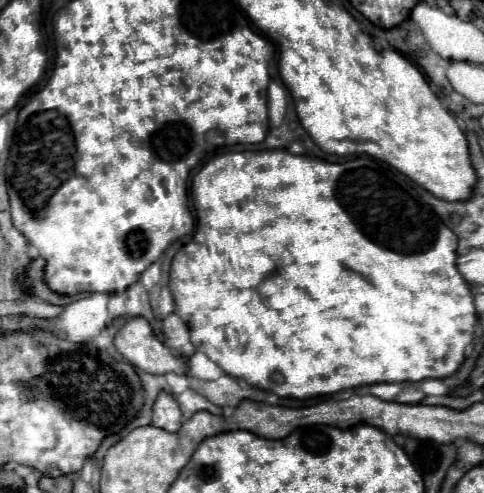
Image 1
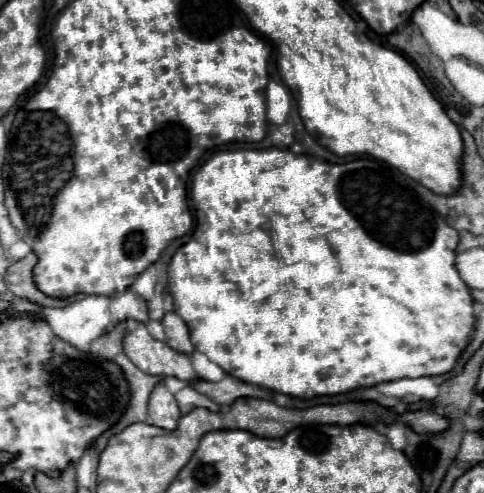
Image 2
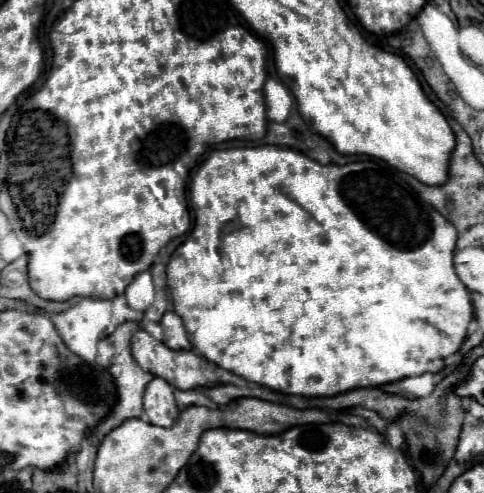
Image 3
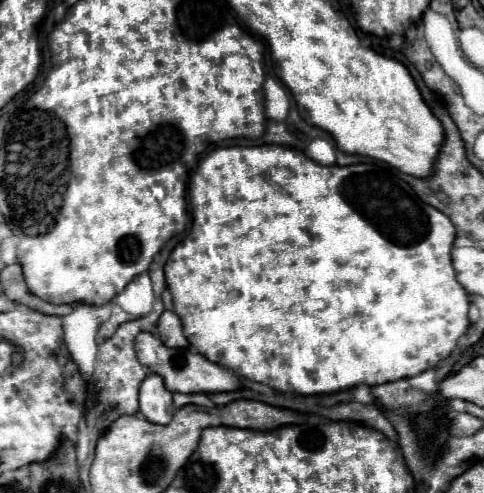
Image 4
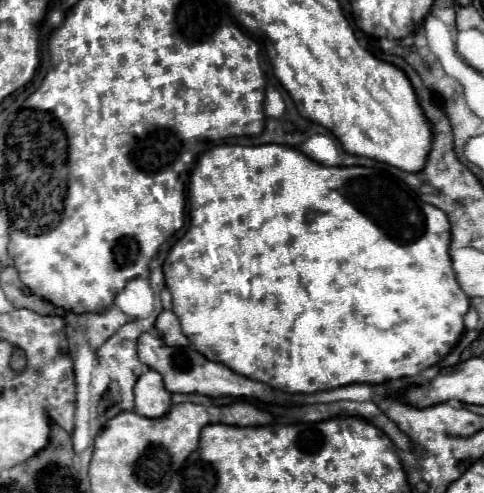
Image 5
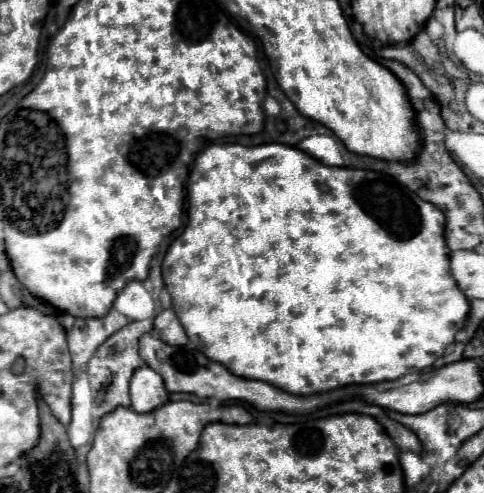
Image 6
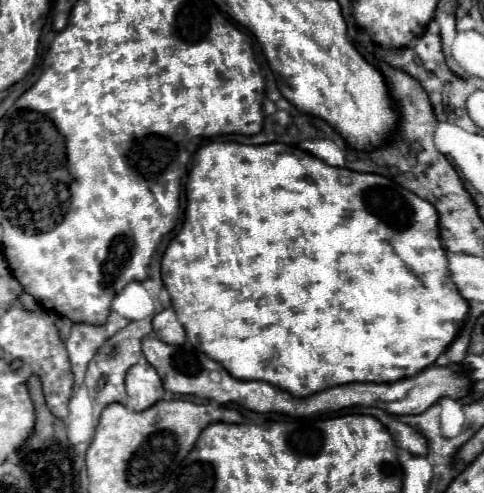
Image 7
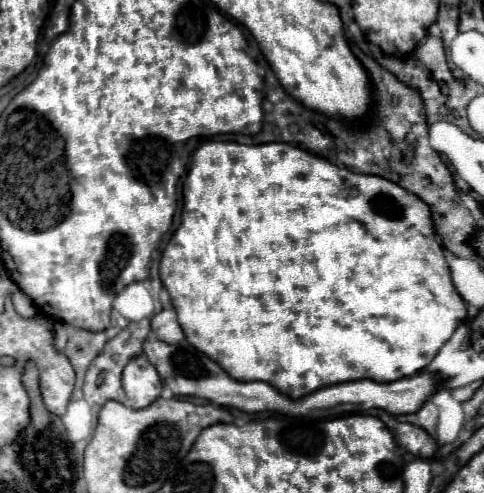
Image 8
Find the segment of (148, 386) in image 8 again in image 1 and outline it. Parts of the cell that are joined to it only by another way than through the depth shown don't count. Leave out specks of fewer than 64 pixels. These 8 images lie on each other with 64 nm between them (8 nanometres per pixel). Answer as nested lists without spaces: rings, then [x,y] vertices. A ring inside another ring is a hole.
[[[162,392],[154,404],[154,418],[152,426],[162,428],[166,432],[178,432],[182,426],[182,412],[180,406],[176,404],[172,394]]]

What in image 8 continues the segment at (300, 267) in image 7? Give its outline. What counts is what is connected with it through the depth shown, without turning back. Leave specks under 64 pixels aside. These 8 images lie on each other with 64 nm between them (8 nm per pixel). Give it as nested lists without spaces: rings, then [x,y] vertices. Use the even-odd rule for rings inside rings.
[[[210,140],[204,142],[193,153],[190,170],[183,181],[182,192],[184,195],[182,224],[174,232],[172,242],[168,242],[162,254],[160,278],[172,298],[186,340],[198,352],[204,352],[208,358],[216,360],[236,380],[262,380],[276,386],[278,392],[284,392],[286,396],[292,398],[302,398],[324,386],[364,378],[370,378],[374,382],[394,382],[424,370],[466,318],[466,304],[450,280],[450,268],[446,264],[442,246],[436,242],[432,228],[432,212],[428,204],[424,204],[424,200],[420,200],[418,196],[412,196],[398,184],[384,180],[382,176],[368,176],[358,172],[352,174],[352,170],[338,168],[330,164],[326,158],[320,158],[314,152],[302,150],[300,146],[294,144],[272,142],[244,146],[238,142]],[[260,176],[268,176],[268,188],[252,192],[252,184],[256,184]]]

